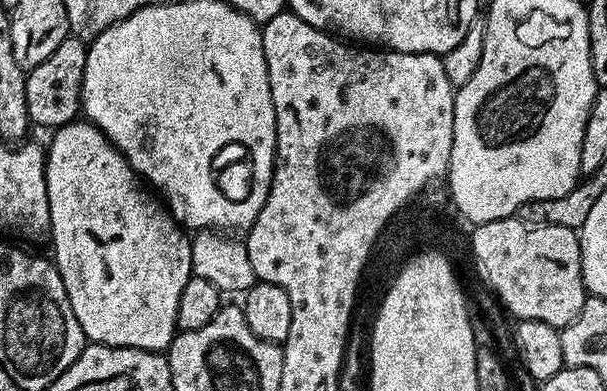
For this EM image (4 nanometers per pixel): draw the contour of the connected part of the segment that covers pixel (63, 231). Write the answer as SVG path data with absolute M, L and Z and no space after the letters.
M88 120L70 121L50 137L53 138L47 144L45 178L51 207L52 256L79 327L90 342L98 345L146 349L152 353L168 350L178 332L179 295L183 295L183 287L193 276L192 240L168 208L146 188L123 154Z

